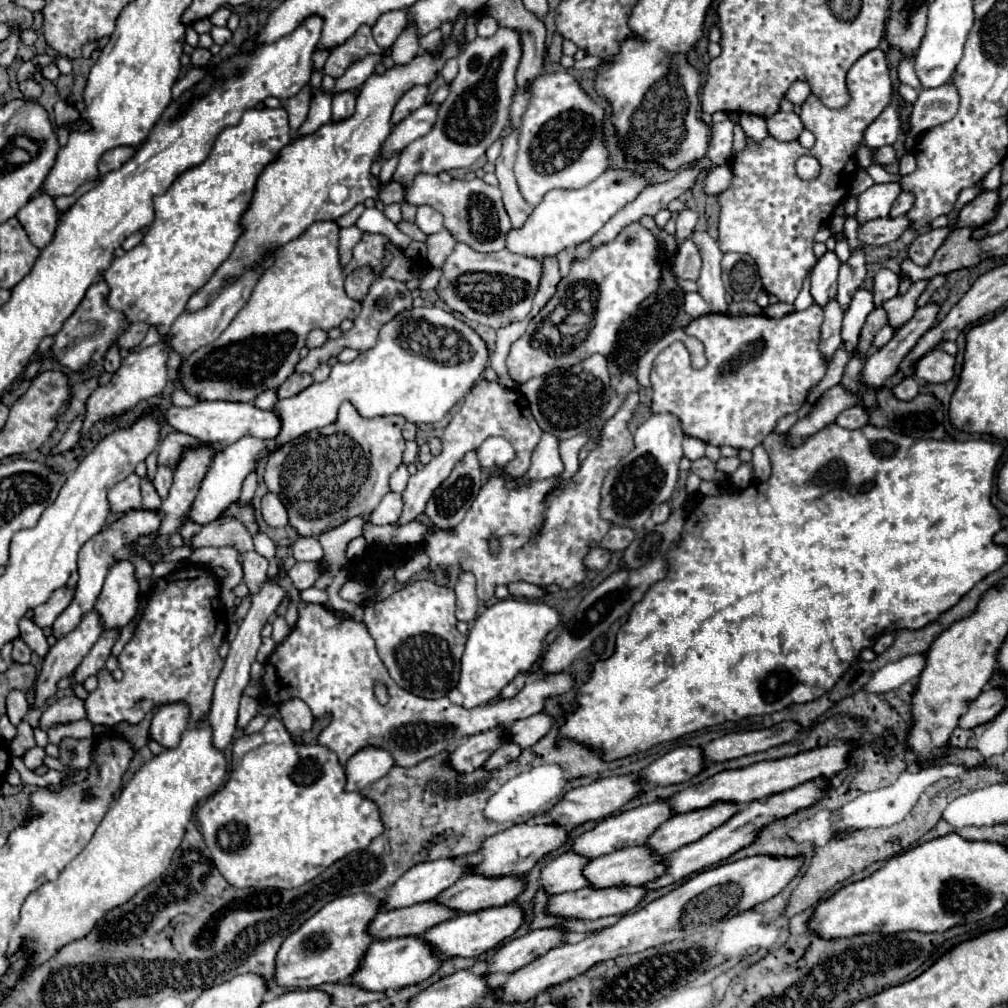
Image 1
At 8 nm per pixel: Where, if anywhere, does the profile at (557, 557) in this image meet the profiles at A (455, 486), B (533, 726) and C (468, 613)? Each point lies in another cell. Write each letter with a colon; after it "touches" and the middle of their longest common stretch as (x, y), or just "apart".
A: touches (470, 505)
B: apart
C: touches (475, 582)

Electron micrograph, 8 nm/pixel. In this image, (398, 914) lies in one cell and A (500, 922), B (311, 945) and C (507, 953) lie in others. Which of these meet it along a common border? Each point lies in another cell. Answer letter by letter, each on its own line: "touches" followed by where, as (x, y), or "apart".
A: touches (439, 923)
B: touches (370, 923)
C: apart

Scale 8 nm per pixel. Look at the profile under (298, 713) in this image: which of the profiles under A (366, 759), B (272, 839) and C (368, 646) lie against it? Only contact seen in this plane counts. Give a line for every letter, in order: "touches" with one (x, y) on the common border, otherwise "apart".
A: apart
B: touches (285, 727)
C: touches (304, 703)

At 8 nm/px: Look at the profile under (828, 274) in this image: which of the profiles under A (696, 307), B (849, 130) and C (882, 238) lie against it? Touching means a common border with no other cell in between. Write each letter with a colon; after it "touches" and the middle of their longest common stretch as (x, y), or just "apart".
A: apart
B: touches (812, 269)
C: apart

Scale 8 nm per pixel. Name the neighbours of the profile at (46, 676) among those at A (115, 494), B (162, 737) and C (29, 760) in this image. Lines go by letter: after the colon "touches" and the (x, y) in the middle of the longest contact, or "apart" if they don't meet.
A: apart
B: apart
C: apart

